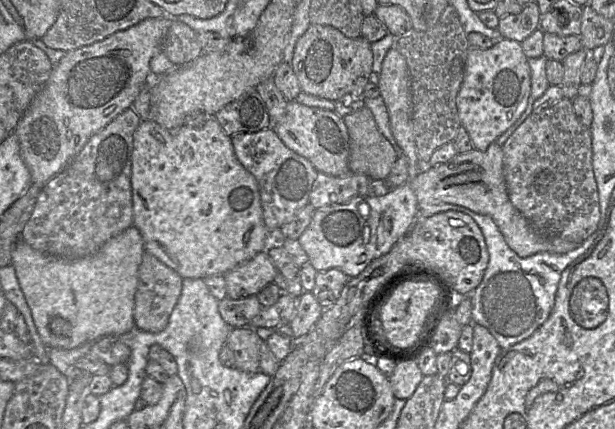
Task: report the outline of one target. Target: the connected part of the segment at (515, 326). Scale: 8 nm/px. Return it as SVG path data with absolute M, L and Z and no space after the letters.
M443 203L419 205L419 216L430 217L449 210L470 216L482 231L489 260L480 284L468 296L472 303L472 324L486 327L496 338L501 349L508 348L530 337L549 317L554 303L561 273L583 255L596 240L596 232L580 246L564 254L539 252L521 258L506 243L493 219L460 205Z

